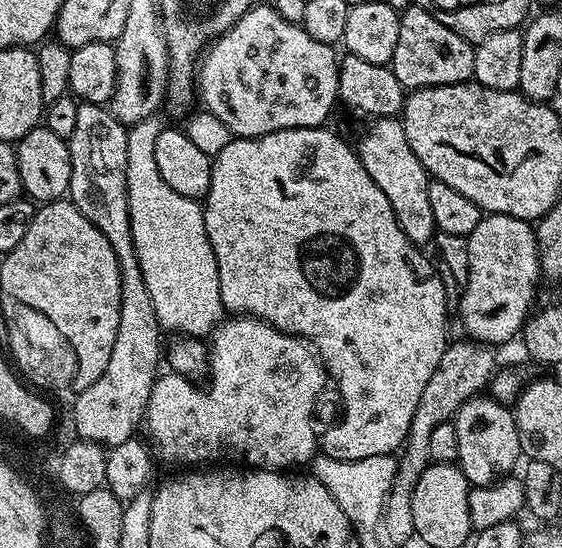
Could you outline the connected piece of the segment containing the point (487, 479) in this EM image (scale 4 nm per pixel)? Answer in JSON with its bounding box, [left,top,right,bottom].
[452,394,522,488]

